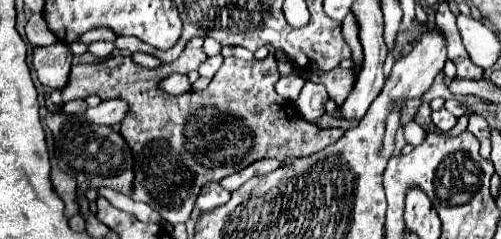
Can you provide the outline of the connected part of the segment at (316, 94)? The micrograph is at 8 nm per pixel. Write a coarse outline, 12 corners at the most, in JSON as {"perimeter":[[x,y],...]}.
{"perimeter":[[307,83],[297,99],[303,119],[315,123],[325,113],[323,85]]}

